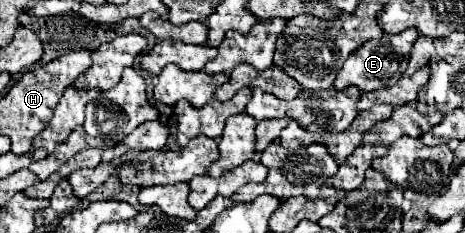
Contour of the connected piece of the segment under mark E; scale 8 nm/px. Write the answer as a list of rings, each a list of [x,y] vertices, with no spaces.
[[[413,27],[413,29],[405,29],[399,35],[389,35],[389,39],[383,37],[383,39],[371,39],[363,43],[359,49],[355,49],[347,57],[343,69],[335,77],[333,87],[341,91],[349,85],[357,85],[361,91],[377,91],[377,89],[395,85],[407,71],[407,59],[411,55],[411,45],[415,43],[417,37],[419,37],[419,31],[415,31]]]

